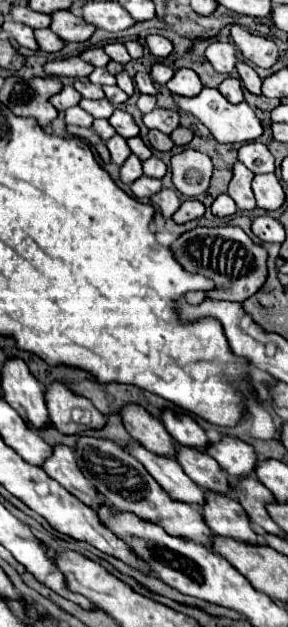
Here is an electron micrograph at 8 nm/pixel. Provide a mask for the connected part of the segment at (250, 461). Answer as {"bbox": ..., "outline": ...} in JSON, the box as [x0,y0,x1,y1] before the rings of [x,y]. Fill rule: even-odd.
{"bbox":[206,437,256,479],"outline":[[[224,437],[222,443],[210,445],[206,453],[210,453],[230,477],[244,479],[244,477],[250,477],[256,469],[254,447],[242,439]]]}

